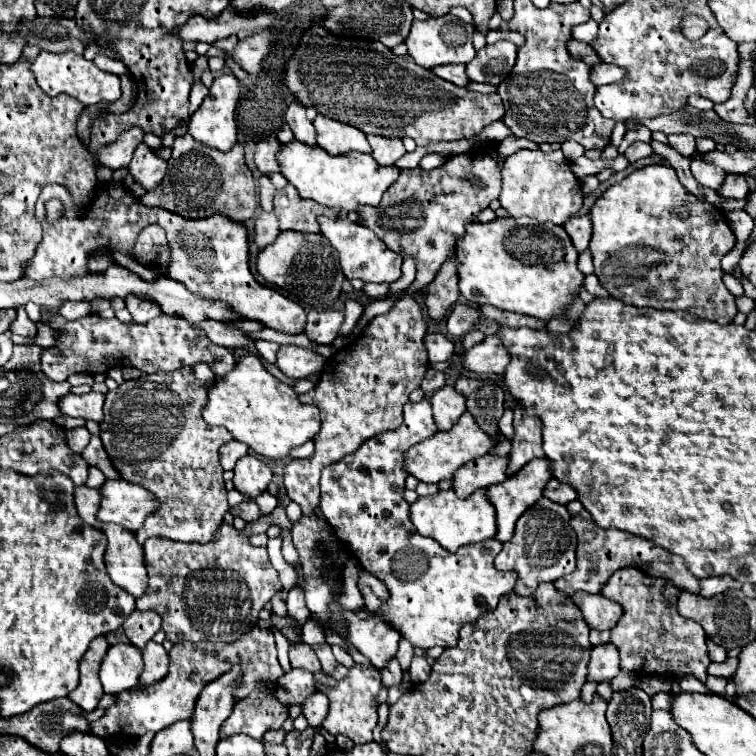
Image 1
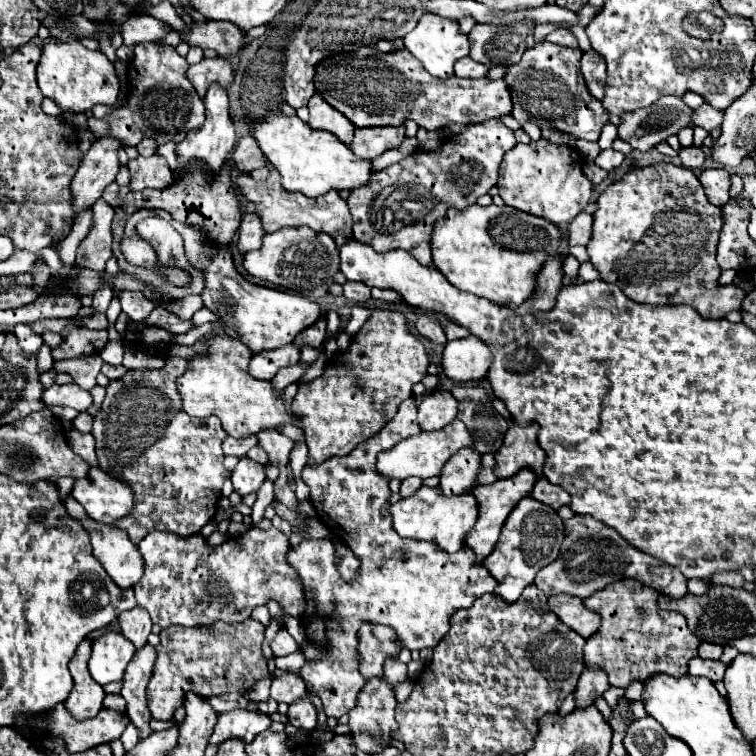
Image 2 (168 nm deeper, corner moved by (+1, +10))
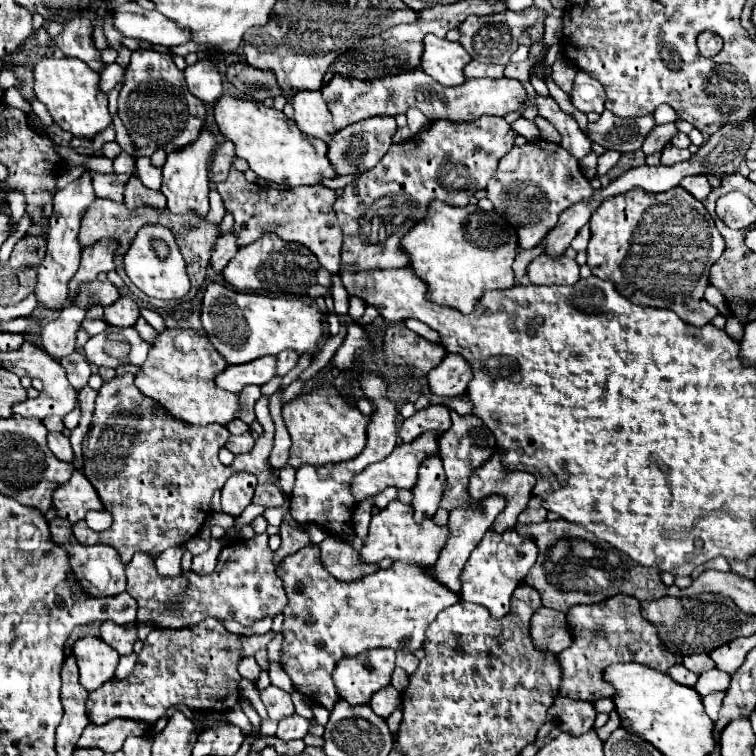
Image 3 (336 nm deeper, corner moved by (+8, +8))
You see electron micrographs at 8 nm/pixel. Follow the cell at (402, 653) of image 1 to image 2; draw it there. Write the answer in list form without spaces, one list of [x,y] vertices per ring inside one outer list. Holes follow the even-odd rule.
[[[388,658],[384,662],[384,676],[392,686],[396,686],[398,682],[402,682],[406,678],[406,664],[396,658]]]

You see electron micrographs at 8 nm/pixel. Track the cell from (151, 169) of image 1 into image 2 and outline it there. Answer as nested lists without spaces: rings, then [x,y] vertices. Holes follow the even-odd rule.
[[[152,154],[148,158],[138,156],[128,160],[128,170],[132,176],[130,190],[144,190],[144,188],[166,188],[172,184],[174,174],[166,164],[166,158],[160,154]]]

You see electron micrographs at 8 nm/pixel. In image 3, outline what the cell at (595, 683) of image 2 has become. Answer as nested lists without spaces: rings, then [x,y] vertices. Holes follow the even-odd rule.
[[[557,698],[553,706],[547,712],[545,724],[537,732],[535,746],[537,750],[549,744],[553,738],[557,738],[561,732],[581,736],[583,732],[589,732],[595,722],[595,708],[591,702],[583,700],[569,700],[569,698]]]

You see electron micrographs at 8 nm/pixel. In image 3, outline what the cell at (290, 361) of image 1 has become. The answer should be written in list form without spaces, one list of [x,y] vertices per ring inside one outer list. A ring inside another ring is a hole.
[[[265,356],[247,364],[227,366],[219,376],[215,376],[215,384],[227,392],[239,394],[245,386],[255,384],[263,386],[275,376],[275,356]]]

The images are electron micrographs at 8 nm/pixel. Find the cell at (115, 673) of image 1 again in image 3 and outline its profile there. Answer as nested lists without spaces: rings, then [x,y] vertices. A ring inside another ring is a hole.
[[[85,636],[73,644],[73,656],[79,666],[79,682],[91,692],[115,676],[119,654],[101,638]]]

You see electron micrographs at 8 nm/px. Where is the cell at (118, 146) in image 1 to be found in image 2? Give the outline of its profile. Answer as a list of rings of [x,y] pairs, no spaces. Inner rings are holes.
[[[102,136],[84,154],[82,164],[72,180],[72,196],[76,212],[80,212],[86,206],[92,206],[102,196],[104,188],[114,182],[120,170],[118,162],[120,148],[122,142],[110,136]]]

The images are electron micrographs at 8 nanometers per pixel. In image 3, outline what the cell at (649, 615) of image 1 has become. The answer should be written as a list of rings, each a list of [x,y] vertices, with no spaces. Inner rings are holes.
[[[613,596],[599,604],[569,608],[567,624],[573,634],[573,644],[557,656],[561,668],[559,696],[587,702],[591,702],[591,698],[611,698],[615,690],[603,682],[603,670],[613,662],[637,662],[657,672],[667,672],[671,666],[681,664],[681,656],[671,654],[663,646],[657,628],[641,616],[639,600],[631,596]]]

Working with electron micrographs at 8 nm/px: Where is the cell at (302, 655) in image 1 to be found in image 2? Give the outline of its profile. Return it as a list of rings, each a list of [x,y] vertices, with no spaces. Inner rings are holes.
[[[280,630],[276,634],[276,638],[272,640],[270,644],[273,655],[276,657],[282,657],[289,654],[294,654],[294,652],[300,652],[300,646],[298,642],[286,632],[286,630]]]

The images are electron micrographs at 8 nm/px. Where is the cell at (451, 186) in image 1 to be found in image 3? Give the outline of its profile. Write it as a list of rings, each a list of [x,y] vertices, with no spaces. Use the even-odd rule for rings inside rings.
[[[481,116],[473,122],[451,122],[435,120],[427,130],[419,132],[403,144],[393,144],[383,156],[383,160],[351,184],[343,188],[343,194],[335,200],[335,214],[343,230],[343,252],[341,252],[341,270],[351,266],[351,270],[381,270],[381,268],[403,268],[409,264],[407,254],[399,248],[401,238],[427,216],[427,206],[431,200],[441,200],[451,206],[465,206],[469,196],[477,190],[483,190],[493,176],[497,162],[513,148],[517,132],[503,120],[495,116]]]

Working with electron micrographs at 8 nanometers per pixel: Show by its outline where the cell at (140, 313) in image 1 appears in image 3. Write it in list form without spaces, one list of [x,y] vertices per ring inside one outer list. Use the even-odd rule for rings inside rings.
[[[125,296],[105,308],[105,322],[109,326],[127,328],[127,326],[133,326],[137,318],[139,318],[139,306],[131,298],[125,298]]]

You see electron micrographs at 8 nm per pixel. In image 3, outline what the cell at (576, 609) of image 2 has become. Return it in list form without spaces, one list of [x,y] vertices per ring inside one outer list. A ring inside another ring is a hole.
[[[539,608],[531,618],[531,642],[539,652],[559,654],[571,644],[571,632],[567,626],[567,616],[551,608]]]

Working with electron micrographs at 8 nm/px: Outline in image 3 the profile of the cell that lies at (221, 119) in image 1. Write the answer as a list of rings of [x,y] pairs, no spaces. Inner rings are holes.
[[[201,130],[201,136],[195,144],[171,152],[165,166],[163,166],[163,186],[161,192],[167,198],[167,208],[173,214],[195,214],[199,218],[207,216],[209,212],[209,164],[211,164],[211,154],[217,146],[215,136],[209,130]]]

